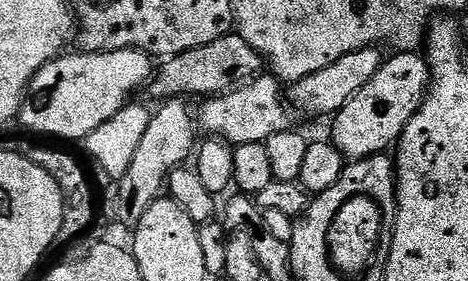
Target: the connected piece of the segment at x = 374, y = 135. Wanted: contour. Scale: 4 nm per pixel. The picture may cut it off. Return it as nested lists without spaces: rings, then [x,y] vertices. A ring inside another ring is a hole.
[[[397,52],[394,55],[390,62],[389,59],[382,61],[379,72],[375,72],[375,76],[371,76],[371,80],[363,84],[363,88],[359,88],[359,92],[355,92],[355,96],[351,96],[351,100],[347,100],[347,104],[343,104],[343,108],[338,110],[332,119],[334,122],[331,141],[347,160],[370,158],[372,154],[383,154],[390,148],[396,147],[401,141],[401,133],[425,102],[425,95],[429,93],[431,85],[428,61],[422,55],[420,58],[420,53],[417,52]]]

